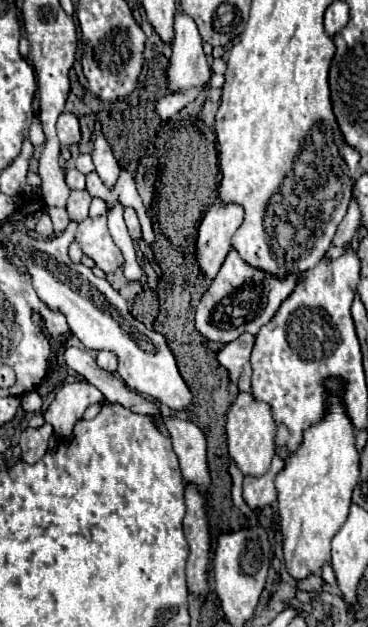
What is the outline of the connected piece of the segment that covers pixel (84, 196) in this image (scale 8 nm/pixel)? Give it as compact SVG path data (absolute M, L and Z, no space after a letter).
M72 190L68 200L68 218L74 222L86 220L90 202L92 202L92 196L86 190Z

